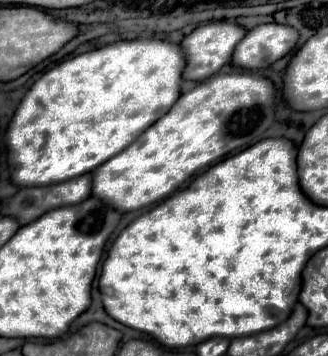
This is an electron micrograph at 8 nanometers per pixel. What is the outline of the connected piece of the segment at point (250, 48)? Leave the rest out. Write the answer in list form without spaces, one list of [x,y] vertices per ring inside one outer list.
[[[267,23],[253,27],[237,45],[231,61],[243,69],[263,69],[289,55],[299,41],[299,31],[291,25]]]

